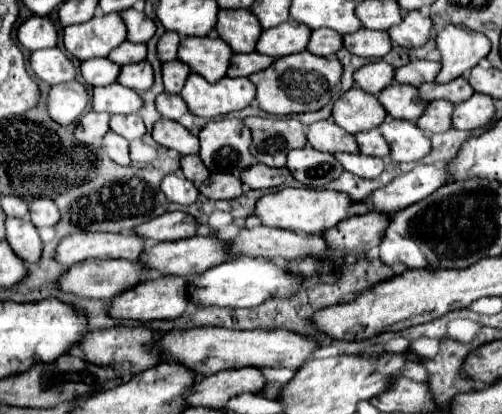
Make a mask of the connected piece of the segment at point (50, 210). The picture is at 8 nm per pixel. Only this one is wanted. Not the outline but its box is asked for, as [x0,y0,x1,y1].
[30,198,60,228]

